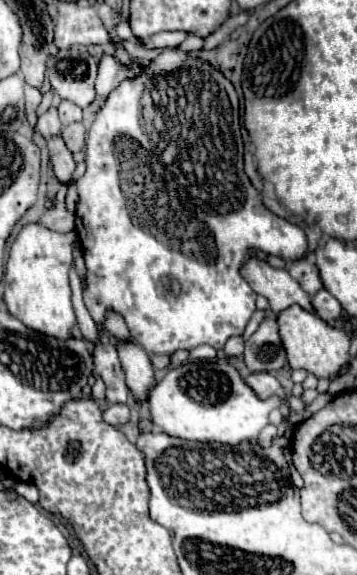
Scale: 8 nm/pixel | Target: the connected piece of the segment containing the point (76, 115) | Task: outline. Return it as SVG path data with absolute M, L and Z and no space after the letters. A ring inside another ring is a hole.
M62 100L62 102L60 102L60 106L58 106L58 114L60 114L60 122L62 122L64 126L70 124L70 122L78 122L78 120L82 120L82 110L80 110L76 104L68 102L68 100Z

